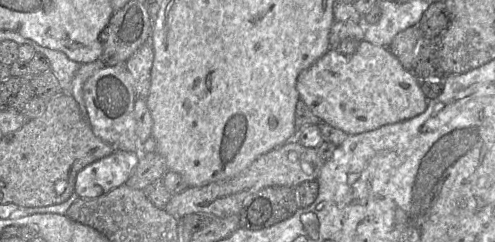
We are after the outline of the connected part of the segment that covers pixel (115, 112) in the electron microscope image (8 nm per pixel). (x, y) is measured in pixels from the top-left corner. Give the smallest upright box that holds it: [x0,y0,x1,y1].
[83,64,142,153]

